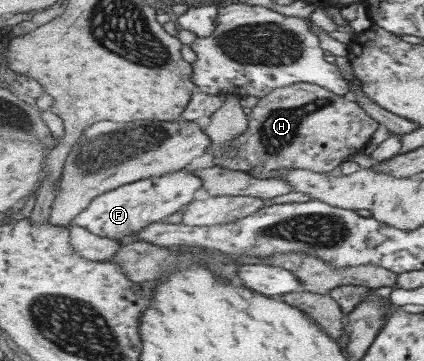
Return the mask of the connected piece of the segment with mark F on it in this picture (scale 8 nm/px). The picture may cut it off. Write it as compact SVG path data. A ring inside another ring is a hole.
M189 169L128 183L123 187L98 195L88 205L88 208L77 215L76 219L67 227L77 224L100 237L118 242L126 240L127 242L134 233L143 231L152 223L163 222L169 215L182 211L188 203L195 199L195 193L197 193L197 189L201 189L202 185L203 180L195 177Z

